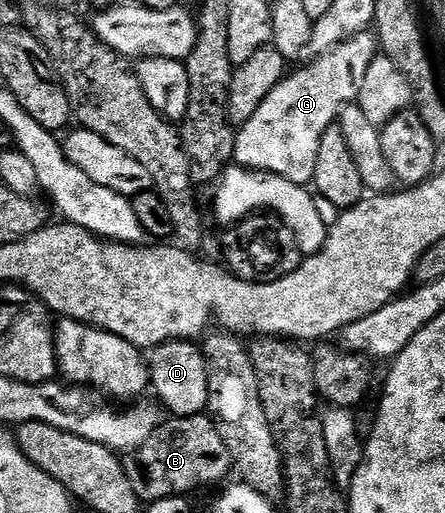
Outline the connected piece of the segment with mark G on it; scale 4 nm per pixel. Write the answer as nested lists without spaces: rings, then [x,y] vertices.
[[[366,30],[329,51],[325,60],[320,61],[323,62],[320,66],[312,70],[299,70],[296,74],[288,73],[279,81],[277,88],[265,96],[265,104],[261,104],[261,108],[257,108],[257,112],[253,112],[253,116],[249,116],[249,120],[238,127],[234,165],[243,166],[247,170],[266,170],[268,174],[280,174],[299,186],[314,183],[321,138],[331,126],[336,125],[343,107],[358,101],[365,74],[378,54],[378,37]]]

